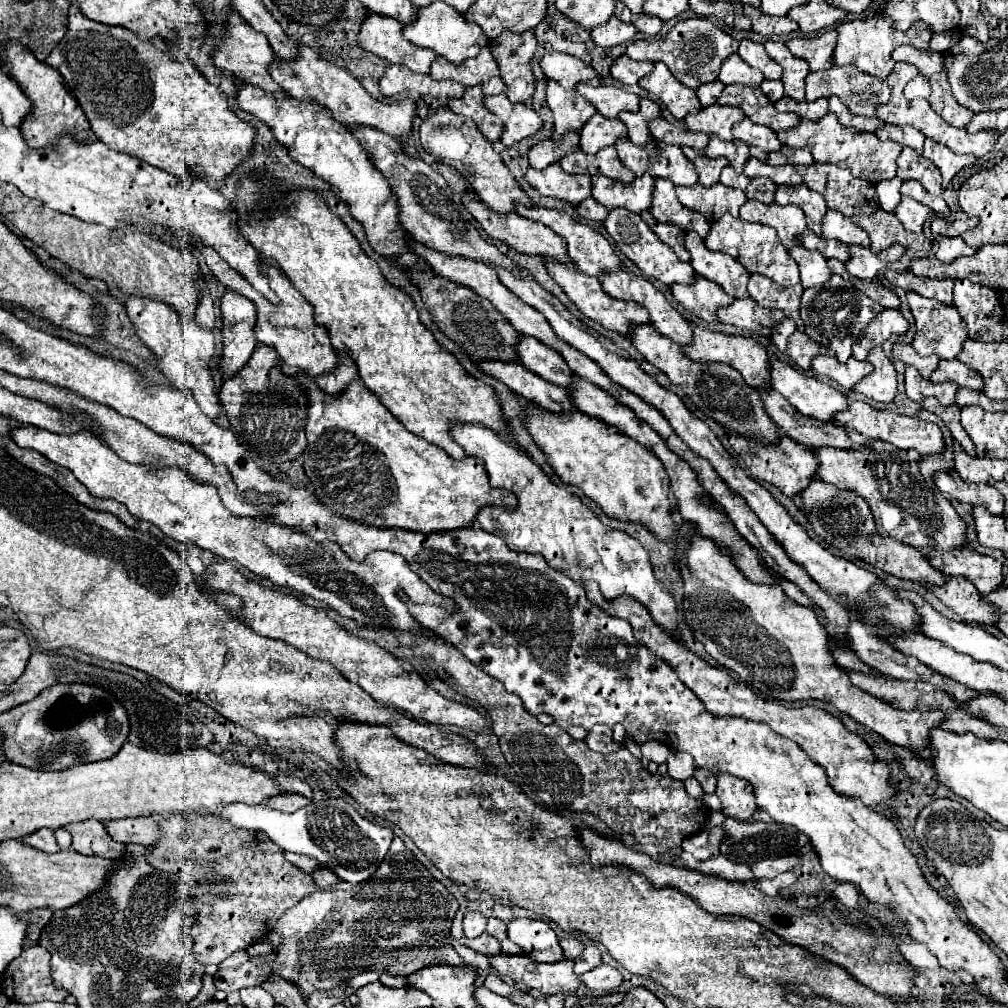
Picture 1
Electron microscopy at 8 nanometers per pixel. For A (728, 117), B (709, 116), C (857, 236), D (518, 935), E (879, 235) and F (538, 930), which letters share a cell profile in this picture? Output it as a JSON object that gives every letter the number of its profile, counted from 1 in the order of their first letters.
{"A":1,"B":1,"C":2,"D":3,"E":4,"F":3}

